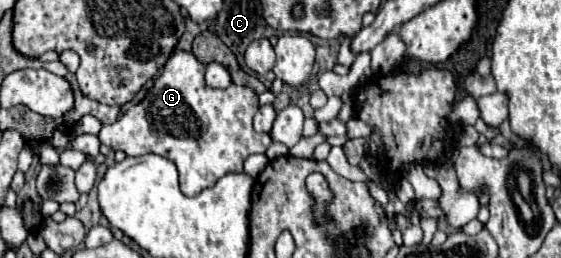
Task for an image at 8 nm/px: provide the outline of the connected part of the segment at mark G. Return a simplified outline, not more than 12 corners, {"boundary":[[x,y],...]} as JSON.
{"boundary":[[175,50],[101,144],[159,154],[185,196],[263,154],[257,94]]}

